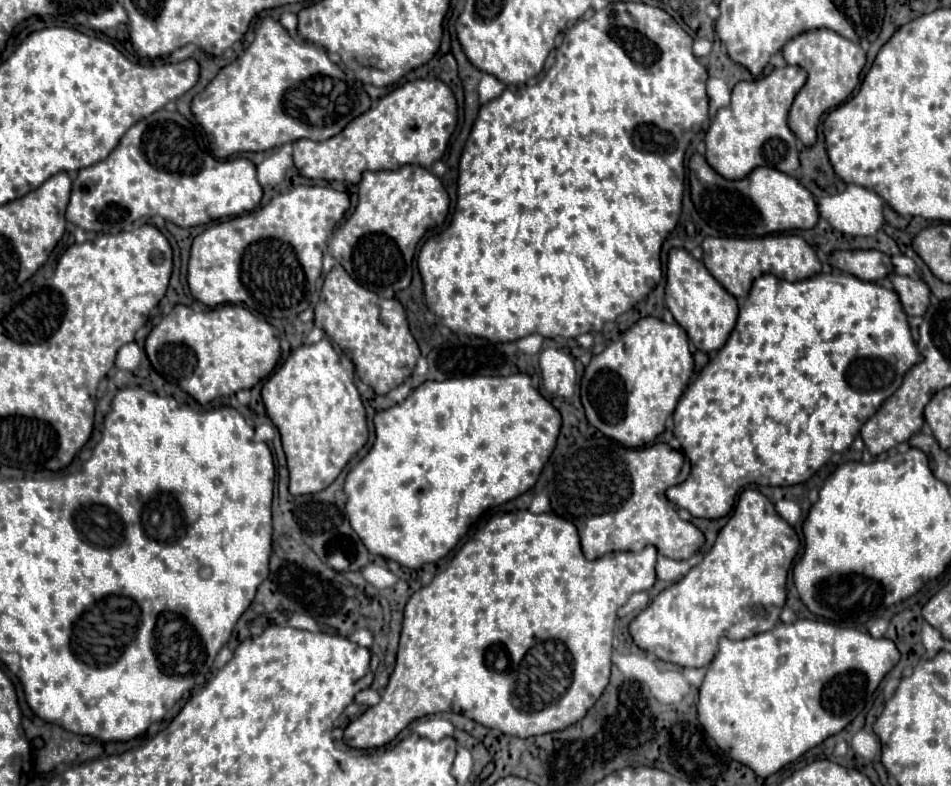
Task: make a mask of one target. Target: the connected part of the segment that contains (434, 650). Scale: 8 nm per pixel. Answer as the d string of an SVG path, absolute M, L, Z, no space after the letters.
M513 511L513 513L503 513L495 515L493 519L493 531L487 527L481 527L475 531L459 549L459 553L453 557L449 567L435 575L433 581L419 591L415 591L405 607L405 619L403 619L403 631L401 631L401 643L397 651L397 665L389 677L389 683L385 687L385 693L381 695L381 701L375 707L369 707L361 717L353 719L345 731L343 731L343 741L349 747L355 749L373 749L373 747L383 747L387 745L401 729L405 729L411 721L433 715L439 711L453 711L453 713L463 713L465 717L485 725L485 727L495 727L503 731L505 735L515 735L515 737L533 737L533 735L543 735L543 733L553 733L569 727L571 723L577 723L583 719L583 715L593 707L593 703L601 697L603 689L609 683L609 673L611 673L611 651L613 651L613 627L617 619L617 609L627 603L627 599L637 593L637 591L647 591L655 583L655 563L657 563L657 549L653 545L645 547L641 553L607 553L595 561L587 561L581 553L579 545L579 535L577 529L571 521L557 517L553 513L531 513L531 511Z

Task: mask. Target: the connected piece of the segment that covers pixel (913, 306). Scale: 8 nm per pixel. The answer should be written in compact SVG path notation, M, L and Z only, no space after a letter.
M891 273L889 281L893 283L895 293L907 315L923 315L929 305L929 287L919 277L905 277Z

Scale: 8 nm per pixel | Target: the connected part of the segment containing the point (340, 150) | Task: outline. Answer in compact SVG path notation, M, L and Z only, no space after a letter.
M415 79L381 97L371 111L355 117L339 135L327 141L297 139L293 143L293 161L307 179L351 183L359 183L363 171L399 169L409 163L429 169L443 157L455 125L457 105L451 89L443 81Z

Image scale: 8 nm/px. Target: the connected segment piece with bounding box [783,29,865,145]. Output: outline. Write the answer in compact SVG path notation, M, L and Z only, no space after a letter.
M815 29L805 31L793 39L789 39L783 47L783 57L789 65L799 65L807 71L807 83L797 93L791 111L789 111L789 127L803 141L803 145L813 145L817 139L817 123L819 117L841 105L857 87L859 73L865 65L865 51L859 43L851 43L831 29Z

